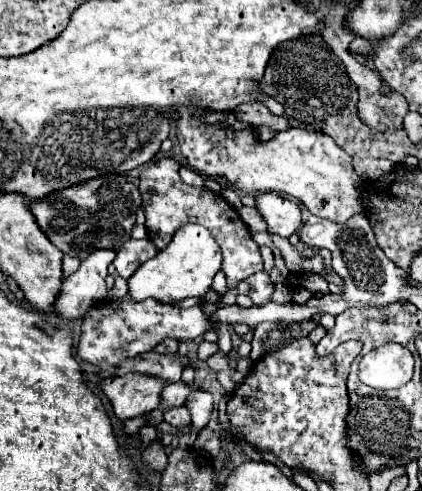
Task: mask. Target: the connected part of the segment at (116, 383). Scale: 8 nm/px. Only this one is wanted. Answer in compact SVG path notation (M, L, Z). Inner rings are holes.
M127 373L105 379L101 389L111 399L115 415L119 419L131 419L157 409L161 405L161 393L165 385L169 383L161 381L159 377Z

